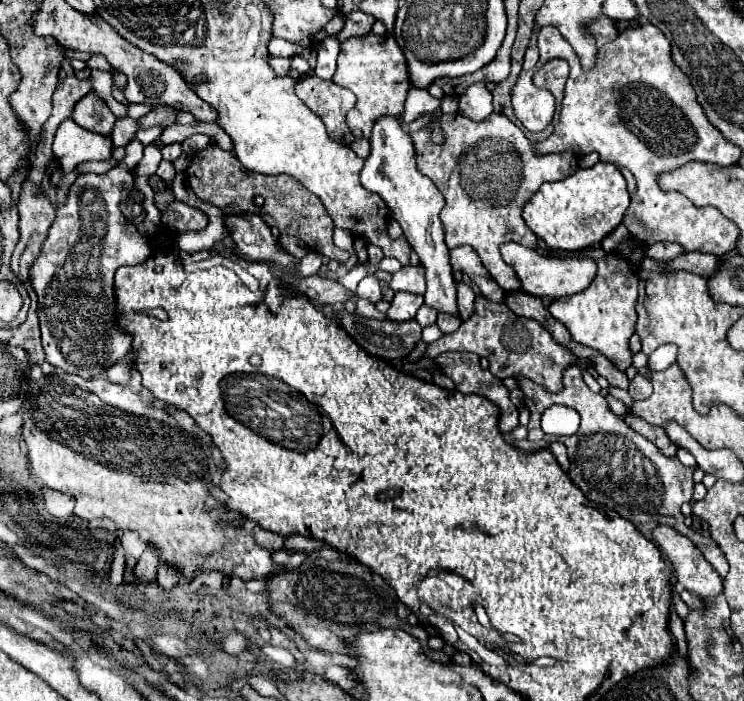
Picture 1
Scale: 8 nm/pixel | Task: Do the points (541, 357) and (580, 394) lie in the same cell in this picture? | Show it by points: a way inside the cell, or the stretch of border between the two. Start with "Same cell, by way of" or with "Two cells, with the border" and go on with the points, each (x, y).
Two cells, with the border (519, 374), (543, 386), (550, 393), (558, 394), (563, 390), (564, 371), (569, 366), (578, 365)

